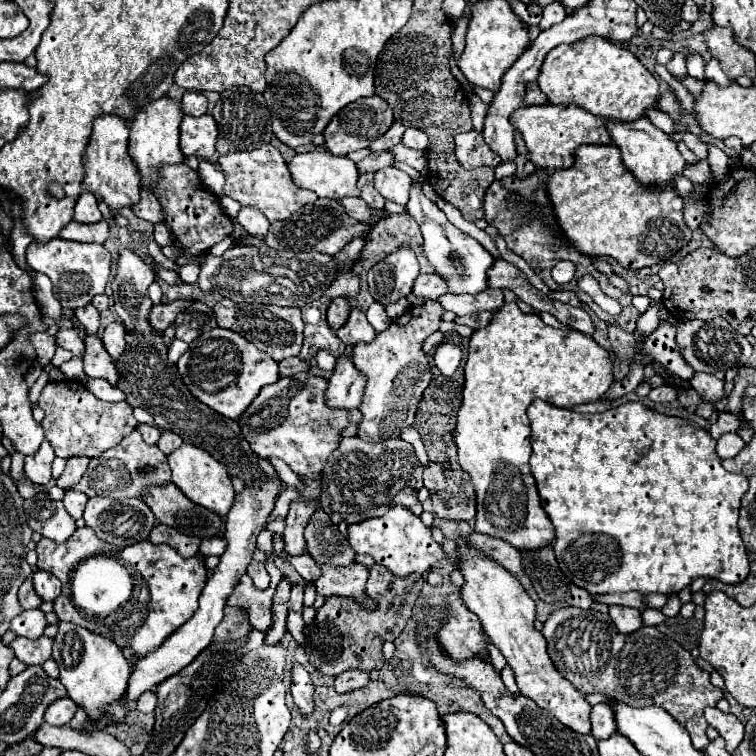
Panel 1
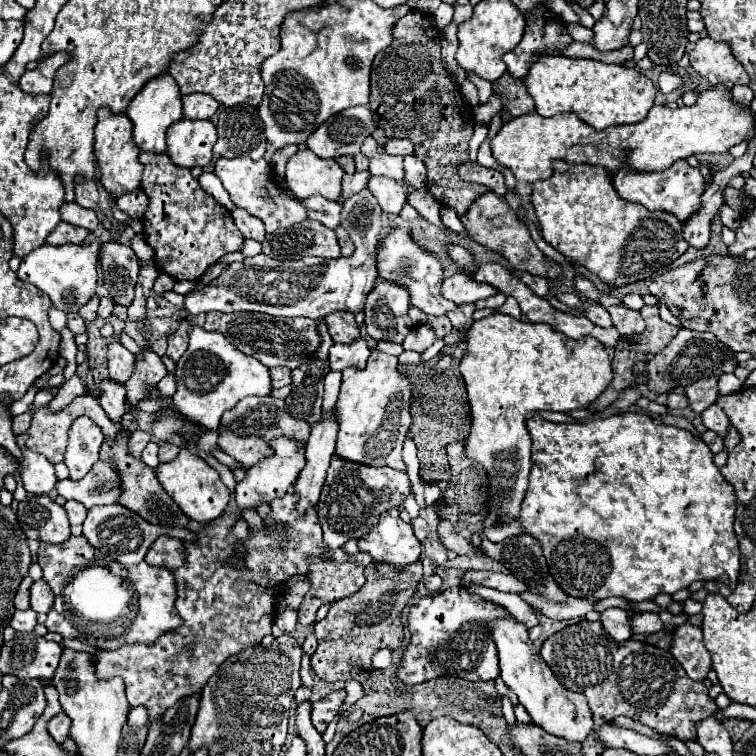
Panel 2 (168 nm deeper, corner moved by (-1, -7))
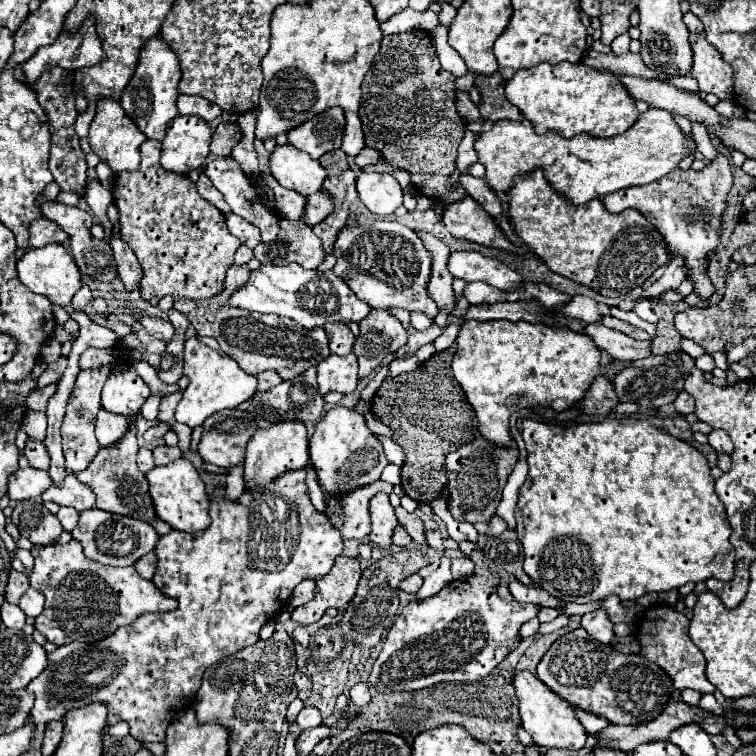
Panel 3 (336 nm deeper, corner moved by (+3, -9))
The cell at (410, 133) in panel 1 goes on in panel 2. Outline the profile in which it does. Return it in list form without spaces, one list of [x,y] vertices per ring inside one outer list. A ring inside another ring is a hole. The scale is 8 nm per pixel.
[[[394,138],[394,140],[386,142],[386,152],[392,156],[396,156],[396,154],[408,156],[408,154],[414,154],[414,144],[404,138]]]

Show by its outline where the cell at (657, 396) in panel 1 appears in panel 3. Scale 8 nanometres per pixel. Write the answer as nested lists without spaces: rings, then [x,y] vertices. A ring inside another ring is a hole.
[[[680,392],[680,396],[674,400],[674,406],[676,406],[676,412],[682,416],[694,412],[694,400],[688,392]]]

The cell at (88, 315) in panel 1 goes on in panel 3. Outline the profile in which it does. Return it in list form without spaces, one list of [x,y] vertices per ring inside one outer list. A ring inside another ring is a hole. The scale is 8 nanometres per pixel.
[[[82,284],[82,288],[80,288],[80,290],[76,292],[76,296],[72,298],[72,306],[74,306],[76,310],[82,310],[90,300],[92,300],[92,292],[90,292],[88,284]]]

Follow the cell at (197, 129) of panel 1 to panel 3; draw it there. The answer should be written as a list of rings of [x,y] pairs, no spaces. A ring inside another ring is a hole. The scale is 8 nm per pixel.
[[[176,116],[174,120],[168,122],[166,138],[162,140],[162,154],[160,154],[162,168],[168,172],[176,172],[176,174],[188,174],[190,170],[202,168],[206,162],[206,156],[210,154],[210,150],[208,150],[210,138],[212,138],[212,132],[202,118],[198,118],[198,116]]]

